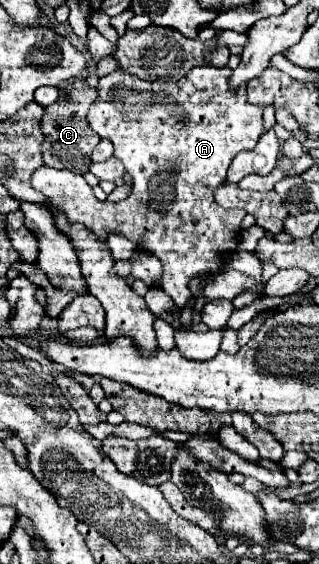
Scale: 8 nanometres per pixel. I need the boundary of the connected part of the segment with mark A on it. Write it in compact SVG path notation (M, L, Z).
M198 67L198 69L192 69L184 79L180 79L178 83L170 83L170 85L180 85L178 89L162 89L162 91L148 91L148 89L142 89L142 87L132 87L132 77L128 73L110 73L106 77L100 79L98 83L98 99L90 105L88 109L88 123L90 127L98 133L102 139L110 139L112 145L114 145L114 155L116 159L126 167L126 171L132 175L132 193L128 199L124 201L118 201L118 203L110 203L110 201L94 201L92 199L92 191L88 187L88 183L84 181L82 175L72 175L70 171L58 171L58 169L52 169L52 167L38 167L34 173L32 173L32 187L40 193L44 193L48 197L48 201L60 211L66 215L66 219L70 223L82 223L86 225L86 229L90 229L94 235L96 235L96 241L100 245L106 245L108 243L108 235L122 235L126 239L130 239L134 245L138 245L142 251L148 251L152 255L156 255L162 263L162 275L158 279L158 287L170 295L174 301L178 301L178 305L186 305L186 297L190 297L190 280L195 277L205 279L210 277L212 273L210 271L218 271L222 269L224 261L230 257L230 249L234 249L234 245L238 247L238 235L240 235L240 223L246 215L246 211L236 211L236 209L224 209L220 207L216 201L214 201L214 189L218 185L222 185L226 181L226 171L228 171L228 165L230 161L244 149L254 149L254 145L258 143L260 135L262 135L262 111L256 109L254 105L250 105L246 101L246 85L242 85L242 89L238 89L238 93L230 93L230 89L226 89L226 77L230 77L230 69L224 67L224 69L214 69L214 67Z

